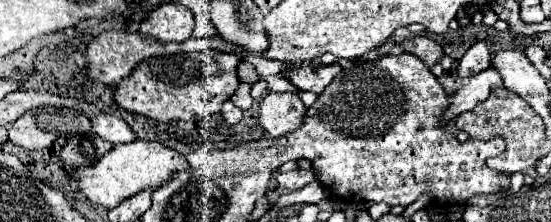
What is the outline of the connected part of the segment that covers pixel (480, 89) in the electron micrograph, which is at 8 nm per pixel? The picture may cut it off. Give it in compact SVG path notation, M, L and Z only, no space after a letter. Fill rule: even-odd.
M488 68L488 70L480 72L478 76L470 76L464 82L464 86L452 96L450 108L446 108L446 112L442 114L438 124L446 126L462 112L472 110L476 104L486 100L486 96L490 96L490 88L494 88L494 84L502 84L502 80L498 80L498 74L494 72L494 68Z

